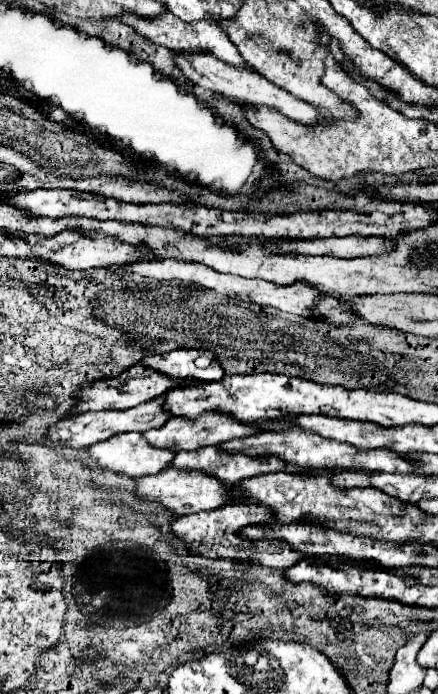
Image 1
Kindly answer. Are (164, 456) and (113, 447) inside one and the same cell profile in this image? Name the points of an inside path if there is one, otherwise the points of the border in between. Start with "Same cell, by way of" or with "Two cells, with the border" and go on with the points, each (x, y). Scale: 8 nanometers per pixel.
Same cell, by way of (144, 454)

